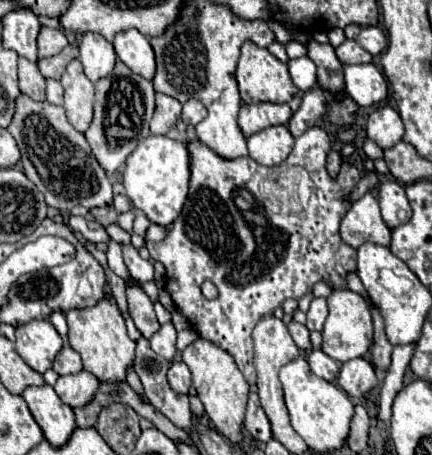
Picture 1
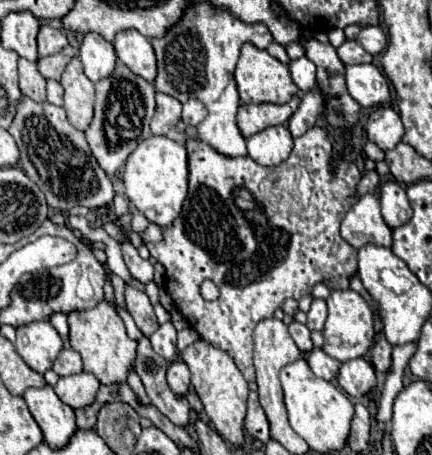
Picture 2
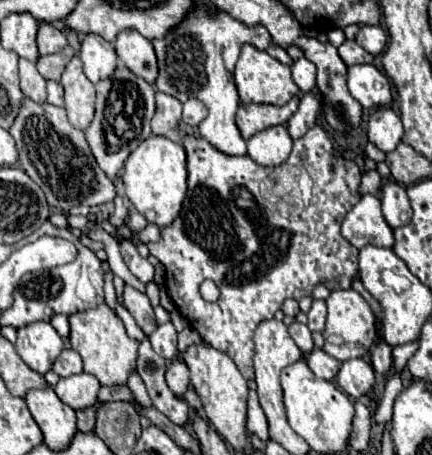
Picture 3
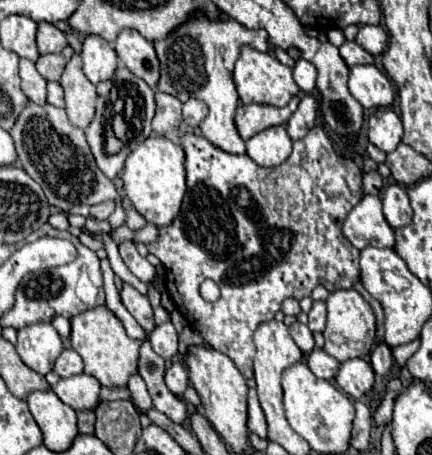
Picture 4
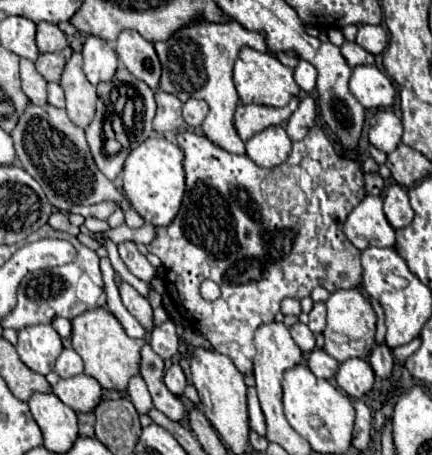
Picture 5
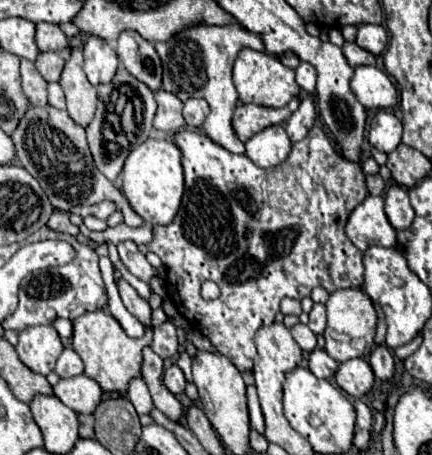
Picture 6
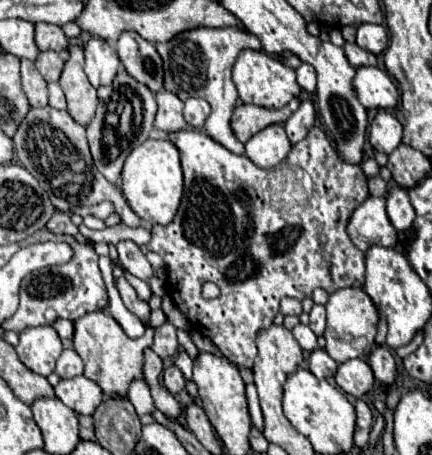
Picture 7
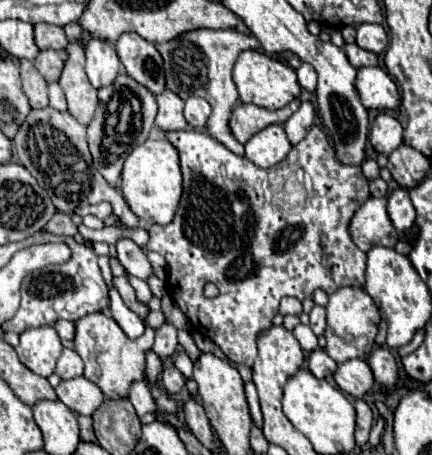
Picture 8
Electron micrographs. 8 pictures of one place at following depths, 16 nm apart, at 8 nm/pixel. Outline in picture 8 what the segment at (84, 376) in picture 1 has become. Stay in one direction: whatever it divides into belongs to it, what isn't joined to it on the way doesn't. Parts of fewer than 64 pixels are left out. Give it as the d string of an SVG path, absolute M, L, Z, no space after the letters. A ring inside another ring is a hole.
M84 376L62 380L54 390L56 390L58 400L62 400L76 414L84 414L84 416L92 416L94 410L104 400L102 390Z

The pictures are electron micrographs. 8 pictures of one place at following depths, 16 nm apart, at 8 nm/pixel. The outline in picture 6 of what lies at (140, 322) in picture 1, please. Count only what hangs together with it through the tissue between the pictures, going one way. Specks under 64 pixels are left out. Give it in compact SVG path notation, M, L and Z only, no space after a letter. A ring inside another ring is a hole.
M120 280L118 282L118 290L120 290L120 296L122 296L122 302L124 306L128 308L130 314L134 314L144 328L152 328L152 308L148 304L148 300L144 300L142 296L138 296L138 292L126 282L126 280Z

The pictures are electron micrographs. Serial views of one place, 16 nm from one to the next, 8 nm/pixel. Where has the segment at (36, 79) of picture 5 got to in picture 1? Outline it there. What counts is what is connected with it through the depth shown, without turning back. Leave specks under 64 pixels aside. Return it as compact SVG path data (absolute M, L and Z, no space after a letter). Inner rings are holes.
M18 58L18 84L20 92L30 96L32 100L46 100L44 96L44 76L38 70L36 62L30 62L26 58Z

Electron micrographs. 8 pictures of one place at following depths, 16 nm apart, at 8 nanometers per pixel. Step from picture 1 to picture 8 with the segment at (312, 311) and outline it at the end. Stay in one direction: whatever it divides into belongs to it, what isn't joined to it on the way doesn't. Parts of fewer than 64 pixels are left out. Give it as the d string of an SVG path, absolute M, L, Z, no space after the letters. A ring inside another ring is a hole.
M314 306L312 312L310 312L310 328L316 336L322 336L324 334L324 328L326 328L326 310L324 306Z

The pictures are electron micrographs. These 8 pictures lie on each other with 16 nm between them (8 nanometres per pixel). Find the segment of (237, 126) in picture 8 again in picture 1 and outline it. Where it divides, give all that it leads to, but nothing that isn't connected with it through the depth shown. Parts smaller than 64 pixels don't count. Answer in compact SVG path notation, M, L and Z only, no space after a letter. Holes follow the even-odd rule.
M294 96L290 102L274 104L274 102L258 102L258 104L242 104L238 124L244 136L252 136L268 126L286 124L292 114L300 106L300 96Z

